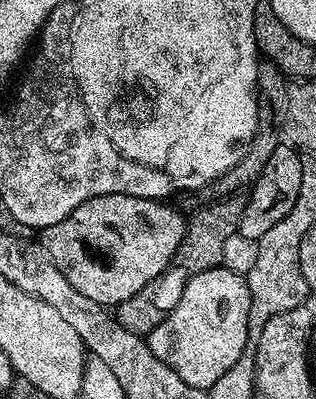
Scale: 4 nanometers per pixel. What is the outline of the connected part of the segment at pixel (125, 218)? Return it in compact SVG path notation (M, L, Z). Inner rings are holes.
M121 193L92 197L74 211L70 211L66 219L43 230L42 242L58 270L66 275L66 279L70 279L74 291L82 291L86 299L94 299L94 303L105 307L123 306L132 297L140 297L143 289L155 277L160 279L165 276L166 270L171 266L172 256L182 243L185 214L180 214L174 206L168 204L172 203L155 197L135 197Z

